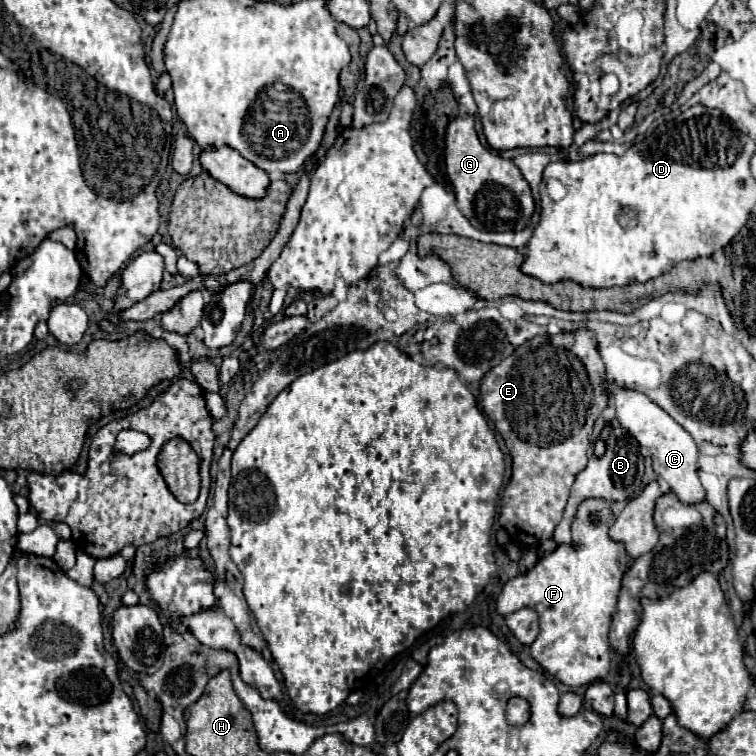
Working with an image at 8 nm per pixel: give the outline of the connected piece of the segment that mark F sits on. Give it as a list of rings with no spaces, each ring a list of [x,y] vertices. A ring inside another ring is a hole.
[[[586,499],[572,523],[572,543],[558,545],[556,551],[538,559],[530,571],[510,579],[496,601],[502,615],[522,607],[538,611],[540,635],[530,645],[530,653],[550,675],[570,687],[590,685],[610,671],[608,629],[616,611],[620,583],[630,563],[624,545],[608,537],[612,523],[614,517],[606,501]],[[590,515],[596,515],[598,521],[592,523]]]

